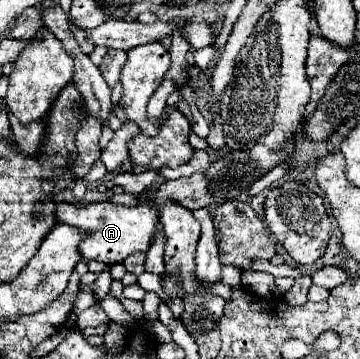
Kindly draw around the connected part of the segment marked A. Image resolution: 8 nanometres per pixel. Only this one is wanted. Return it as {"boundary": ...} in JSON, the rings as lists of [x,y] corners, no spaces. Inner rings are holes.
{"boundary":[[[111,202],[99,204],[57,204],[57,222],[65,222],[87,232],[81,242],[81,254],[87,260],[99,260],[107,266],[123,262],[133,252],[147,254],[159,224],[159,212],[151,206],[117,206]]]}

